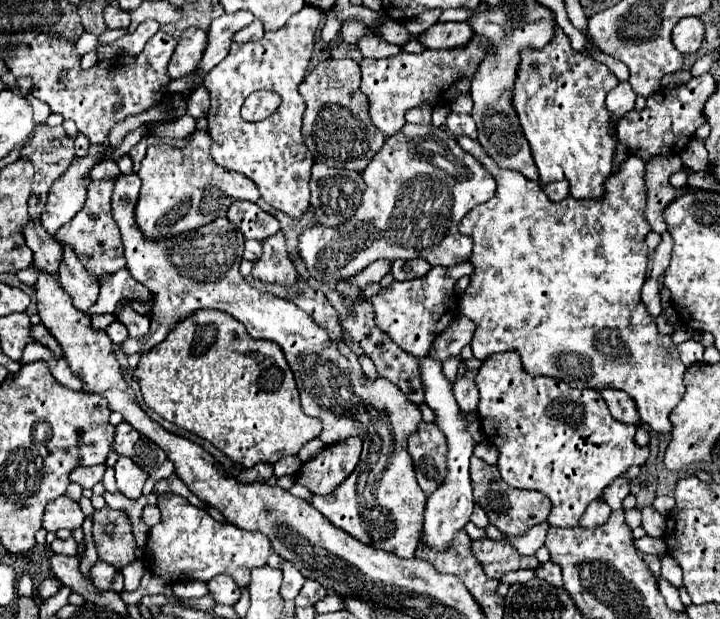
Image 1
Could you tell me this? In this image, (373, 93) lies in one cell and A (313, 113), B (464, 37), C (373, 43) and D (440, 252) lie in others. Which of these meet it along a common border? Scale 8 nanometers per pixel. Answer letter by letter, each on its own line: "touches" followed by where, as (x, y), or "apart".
A: touches (367, 103)
B: touches (451, 48)
C: touches (382, 57)
D: touches (396, 131)

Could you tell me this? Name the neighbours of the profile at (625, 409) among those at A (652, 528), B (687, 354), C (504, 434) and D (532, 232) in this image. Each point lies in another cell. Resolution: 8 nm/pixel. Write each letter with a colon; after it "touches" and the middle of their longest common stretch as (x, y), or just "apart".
A: apart
B: apart
C: touches (612, 415)
D: touches (629, 397)

